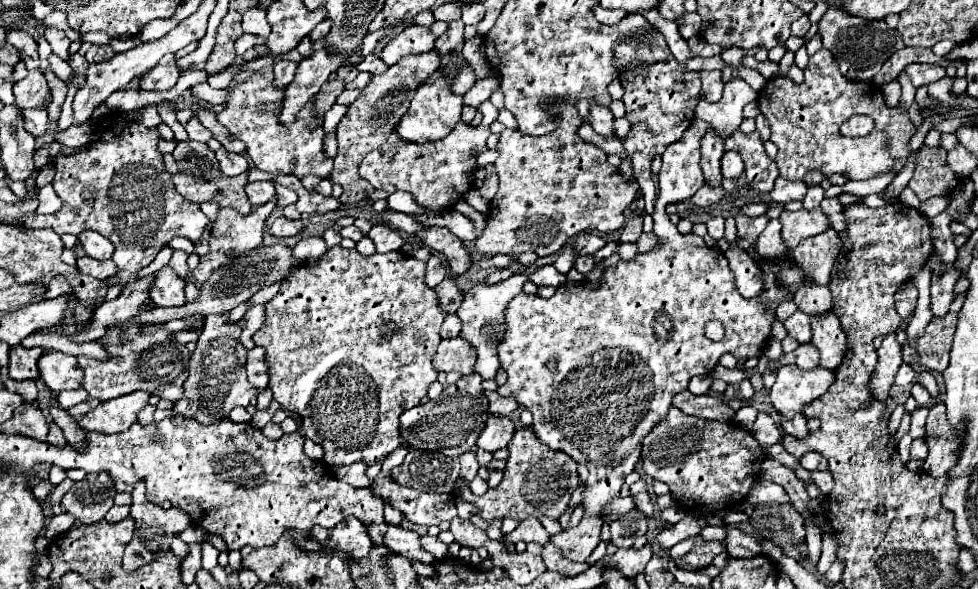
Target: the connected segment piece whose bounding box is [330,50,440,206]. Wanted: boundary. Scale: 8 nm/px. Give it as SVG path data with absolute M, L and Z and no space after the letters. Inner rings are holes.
M436 50L416 56L406 56L392 68L388 68L380 76L372 76L368 86L362 90L362 94L348 106L348 112L340 120L336 134L338 134L338 156L334 158L334 170L330 174L330 180L334 184L342 186L342 196L338 198L342 206L354 206L358 202L364 202L370 198L374 188L368 180L358 176L358 166L364 160L364 156L370 150L380 148L388 134L398 126L400 118L408 112L408 106L412 102L412 94L416 92L416 86L428 78L428 74L434 74L440 68L440 56Z

